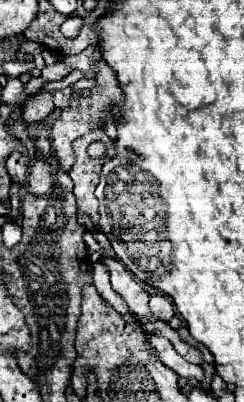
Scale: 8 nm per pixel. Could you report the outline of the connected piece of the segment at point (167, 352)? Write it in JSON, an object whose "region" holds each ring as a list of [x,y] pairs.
{"region":[[[147,337],[147,343],[151,345],[151,351],[153,355],[163,361],[169,369],[173,369],[177,375],[189,379],[189,377],[195,377],[195,379],[203,379],[203,369],[199,365],[193,365],[193,363],[187,363],[175,349],[173,345],[165,339],[165,337]]]}

